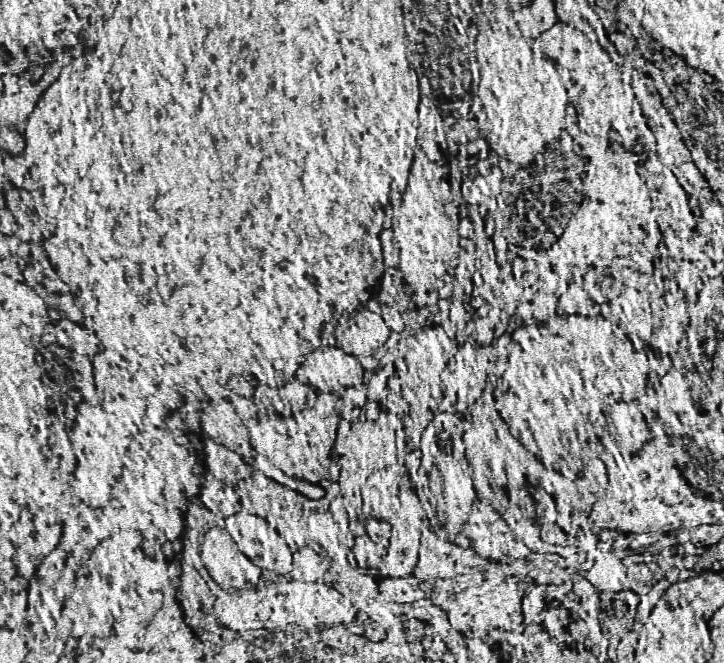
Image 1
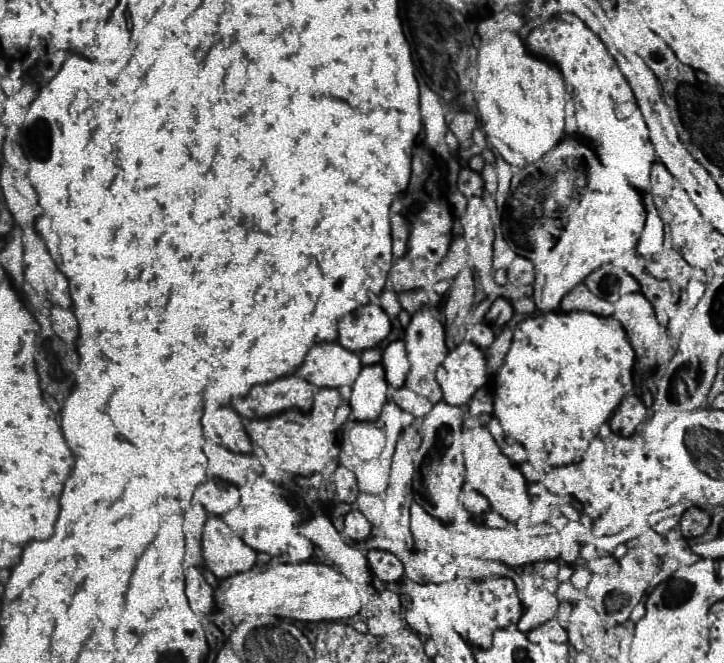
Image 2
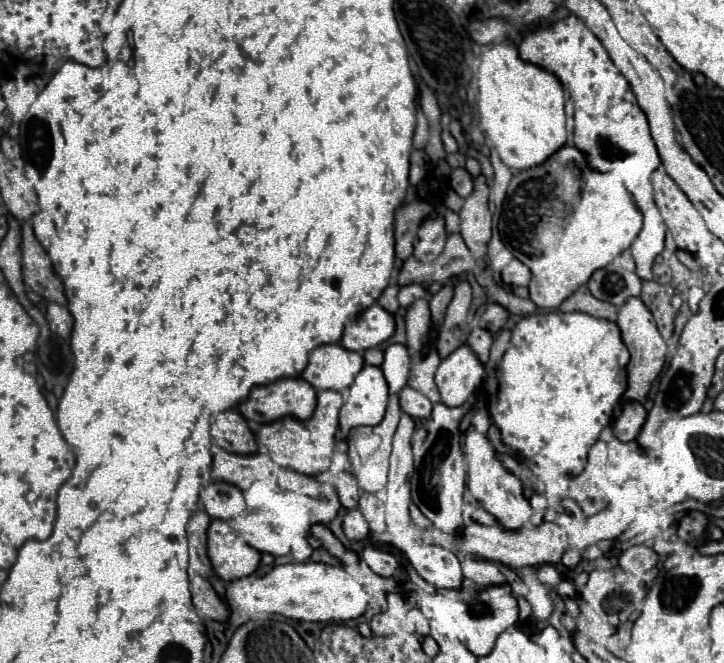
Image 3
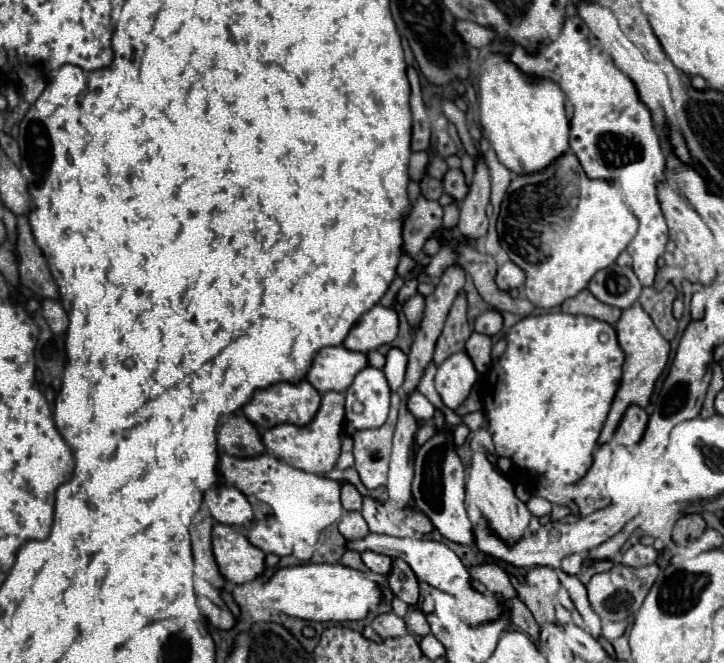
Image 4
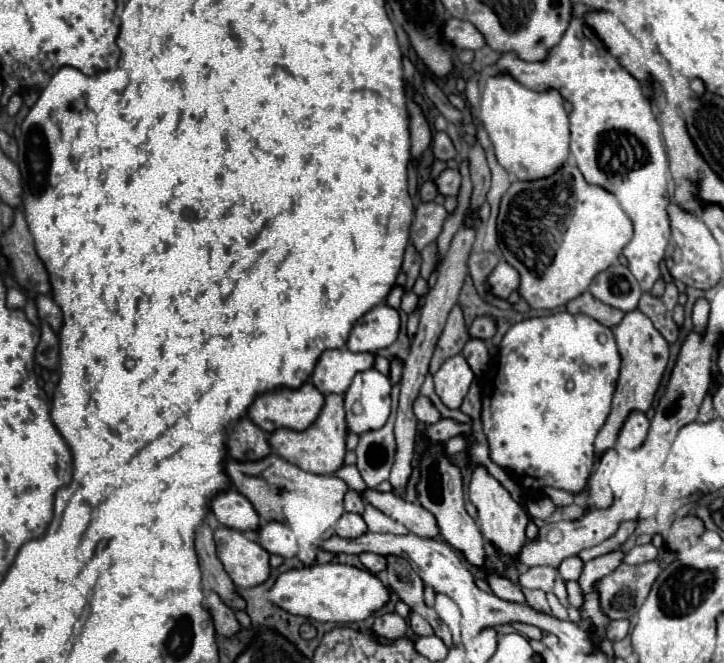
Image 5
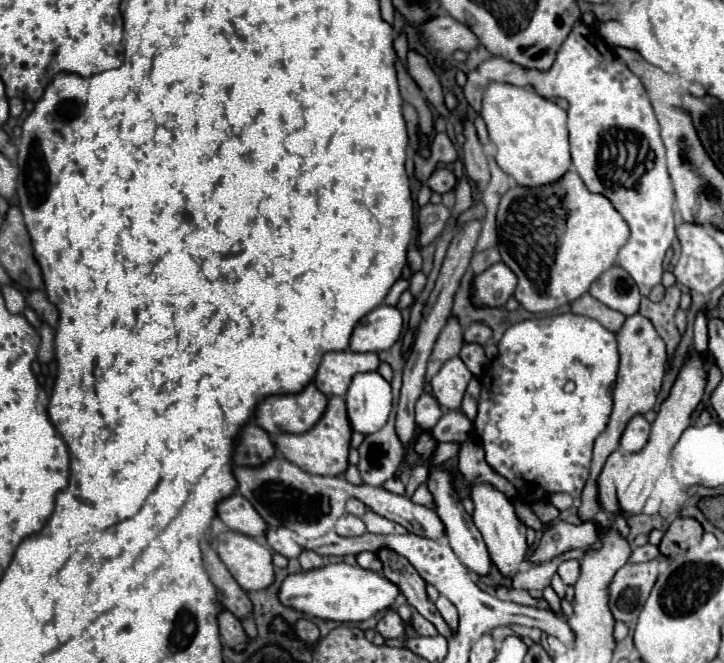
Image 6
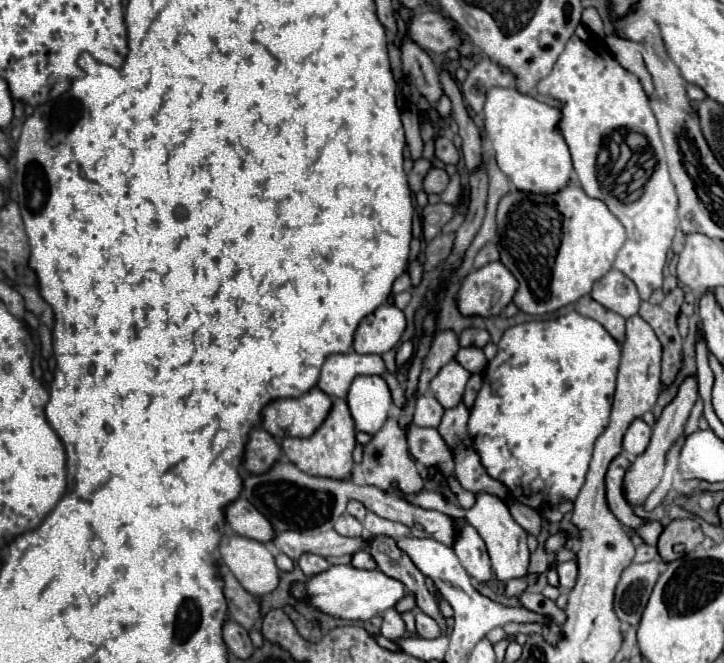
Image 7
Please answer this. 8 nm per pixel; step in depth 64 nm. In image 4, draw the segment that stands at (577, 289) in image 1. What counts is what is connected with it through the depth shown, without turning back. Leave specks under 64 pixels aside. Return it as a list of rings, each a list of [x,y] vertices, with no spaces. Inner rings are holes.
[[[582,290],[576,296],[568,298],[560,306],[560,310],[568,312],[568,314],[586,314],[586,316],[592,316],[592,318],[608,322],[608,324],[616,324],[618,318],[620,318],[620,310],[618,308],[612,308],[612,306],[596,300],[588,290]]]

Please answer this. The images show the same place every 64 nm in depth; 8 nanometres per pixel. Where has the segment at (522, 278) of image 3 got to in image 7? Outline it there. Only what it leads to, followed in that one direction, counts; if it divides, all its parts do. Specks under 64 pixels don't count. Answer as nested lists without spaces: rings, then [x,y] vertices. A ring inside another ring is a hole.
[[[490,262],[466,276],[458,294],[458,308],[464,316],[496,316],[512,302],[516,288],[510,270],[500,262]]]

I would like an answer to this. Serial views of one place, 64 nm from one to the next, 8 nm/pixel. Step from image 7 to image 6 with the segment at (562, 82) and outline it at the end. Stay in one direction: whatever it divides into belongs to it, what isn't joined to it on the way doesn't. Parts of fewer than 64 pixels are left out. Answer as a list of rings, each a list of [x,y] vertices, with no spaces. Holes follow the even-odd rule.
[[[578,20],[560,46],[548,72],[520,68],[520,64],[512,64],[500,56],[486,60],[472,70],[464,86],[464,96],[474,110],[480,110],[482,92],[488,82],[532,86],[536,94],[544,98],[568,100],[572,164],[588,190],[610,198],[614,208],[628,222],[632,234],[618,254],[618,264],[634,278],[640,294],[648,296],[648,292],[662,280],[664,254],[676,236],[678,220],[674,214],[674,188],[668,176],[664,144],[660,138],[660,122],[652,112],[648,92],[640,78],[614,52],[610,54],[606,40],[598,32],[594,32],[588,24],[584,30],[582,20]],[[634,170],[638,170],[638,184],[630,182]]]

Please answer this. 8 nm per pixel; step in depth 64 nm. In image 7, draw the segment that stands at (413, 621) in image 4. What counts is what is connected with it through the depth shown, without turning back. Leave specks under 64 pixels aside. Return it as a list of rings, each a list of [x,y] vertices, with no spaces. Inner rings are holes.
[[[414,610],[414,616],[416,616],[416,630],[422,638],[438,638],[440,636],[440,628],[430,616],[426,616],[420,610]]]

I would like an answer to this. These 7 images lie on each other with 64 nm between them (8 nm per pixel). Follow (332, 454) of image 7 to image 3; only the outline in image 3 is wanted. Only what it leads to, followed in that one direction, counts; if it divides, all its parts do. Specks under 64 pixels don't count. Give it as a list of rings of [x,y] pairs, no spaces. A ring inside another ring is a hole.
[[[332,390],[318,392],[318,406],[308,420],[282,418],[282,420],[264,424],[256,430],[256,440],[268,450],[268,456],[272,458],[274,464],[306,476],[318,476],[320,472],[326,472],[330,466],[336,430],[338,430],[340,406],[342,406],[340,392],[332,392]]]

